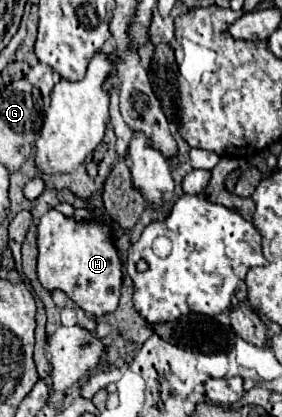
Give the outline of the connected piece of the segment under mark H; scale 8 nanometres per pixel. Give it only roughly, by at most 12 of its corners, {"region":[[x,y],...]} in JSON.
{"region":[[50,210],[38,278],[88,316],[118,306],[122,264],[110,228]]}

